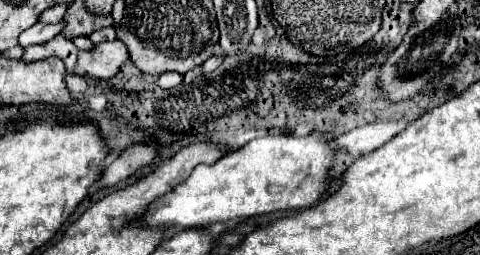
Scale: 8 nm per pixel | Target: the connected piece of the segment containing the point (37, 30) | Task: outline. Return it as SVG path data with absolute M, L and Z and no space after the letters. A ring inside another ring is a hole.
M37 22L35 26L31 26L29 30L25 30L19 38L19 44L23 48L31 46L31 44L43 44L47 40L51 40L53 36L57 36L61 30L65 28L65 22L57 22L57 24L43 24L43 22Z

